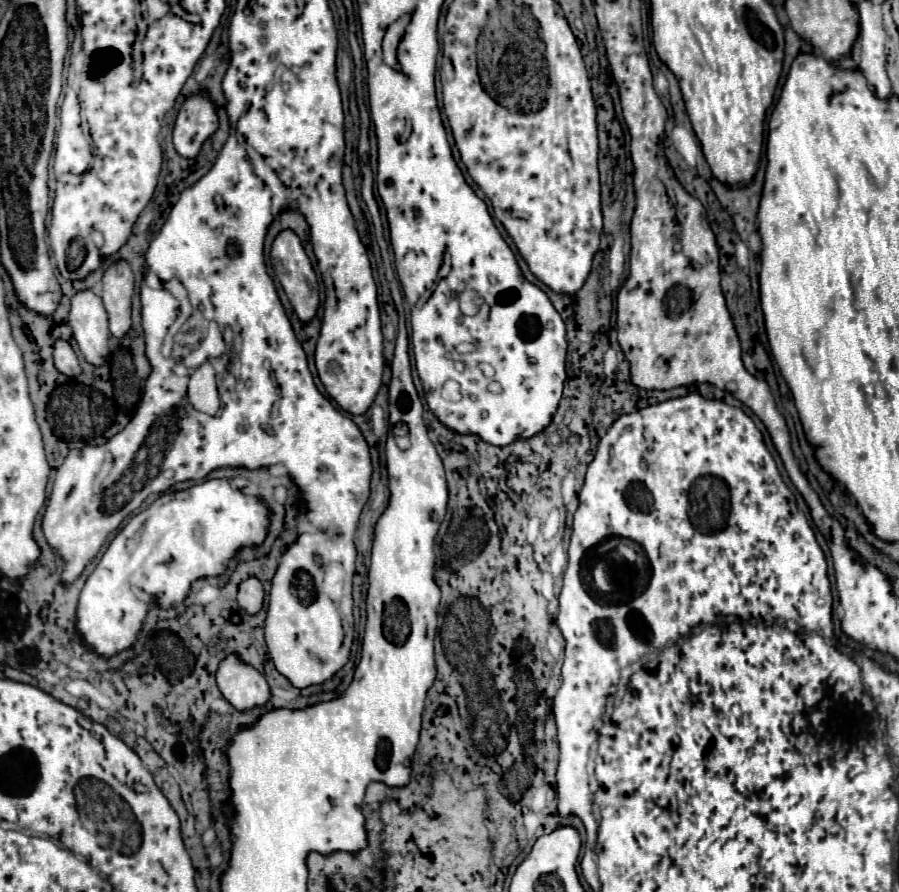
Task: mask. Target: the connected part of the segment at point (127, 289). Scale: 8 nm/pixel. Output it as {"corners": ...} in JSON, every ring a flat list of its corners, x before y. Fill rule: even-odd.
{"corners":[[128,262,112,264,102,278,102,302,108,310,110,332,114,338,122,338,130,326,130,310,132,310,132,294,134,294,134,276,130,272]]}

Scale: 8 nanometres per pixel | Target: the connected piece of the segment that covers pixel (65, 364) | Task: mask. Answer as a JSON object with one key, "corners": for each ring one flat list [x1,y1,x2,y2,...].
{"corners":[[56,340,54,346,54,366,68,378,78,378,82,374,82,368,78,364,78,358,68,342]]}

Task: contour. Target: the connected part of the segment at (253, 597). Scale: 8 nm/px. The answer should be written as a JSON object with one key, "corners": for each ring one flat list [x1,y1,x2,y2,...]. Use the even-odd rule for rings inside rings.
{"corners":[[248,578,238,590,238,604,248,614,258,614,264,606,264,588,256,578]]}

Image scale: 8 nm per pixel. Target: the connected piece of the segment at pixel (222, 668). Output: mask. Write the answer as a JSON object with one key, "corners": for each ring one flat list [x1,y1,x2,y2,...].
{"corners":[[228,656,220,662,216,680,222,696,238,712,264,706,270,700,270,688,264,676,252,666,244,664,238,656]]}

